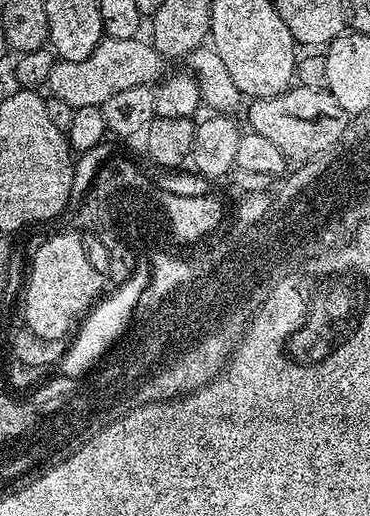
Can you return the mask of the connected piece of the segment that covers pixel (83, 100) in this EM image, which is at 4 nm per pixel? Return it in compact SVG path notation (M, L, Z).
M105 37L91 51L87 59L78 61L54 60L51 75L47 82L48 92L55 99L63 99L73 109L79 107L95 107L107 103L111 95L119 95L119 91L131 91L131 87L140 85L152 86L166 76L166 58L154 49L148 40L141 41L137 37L131 39L111 39Z

